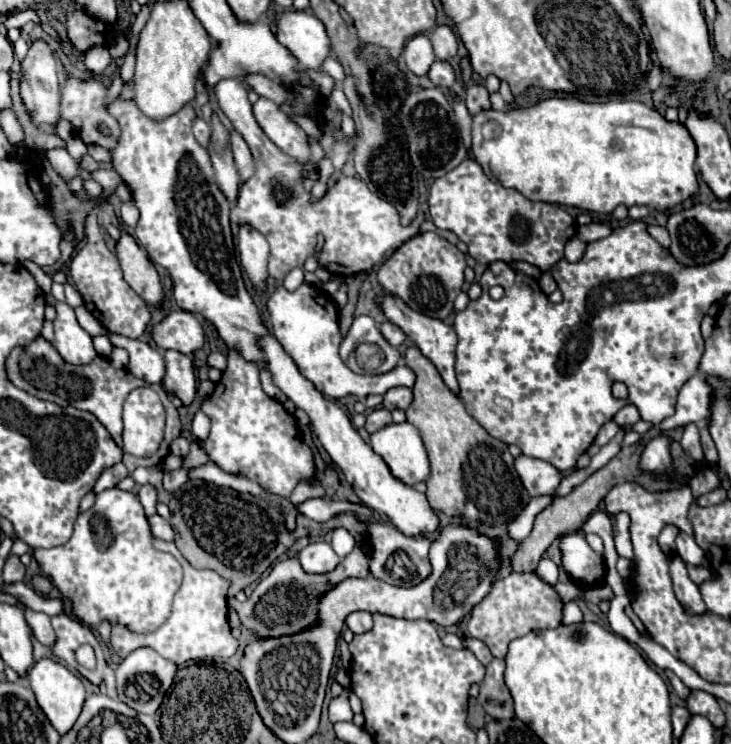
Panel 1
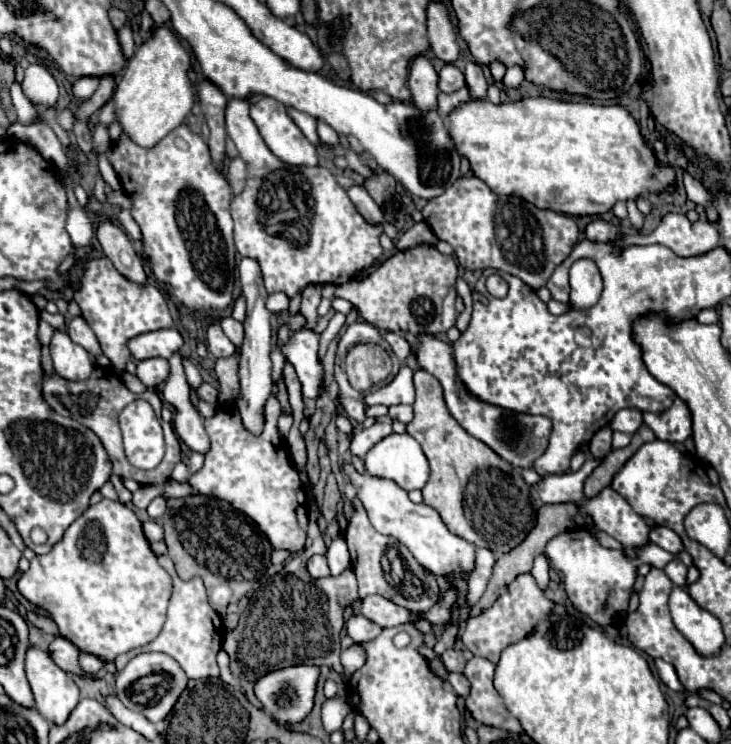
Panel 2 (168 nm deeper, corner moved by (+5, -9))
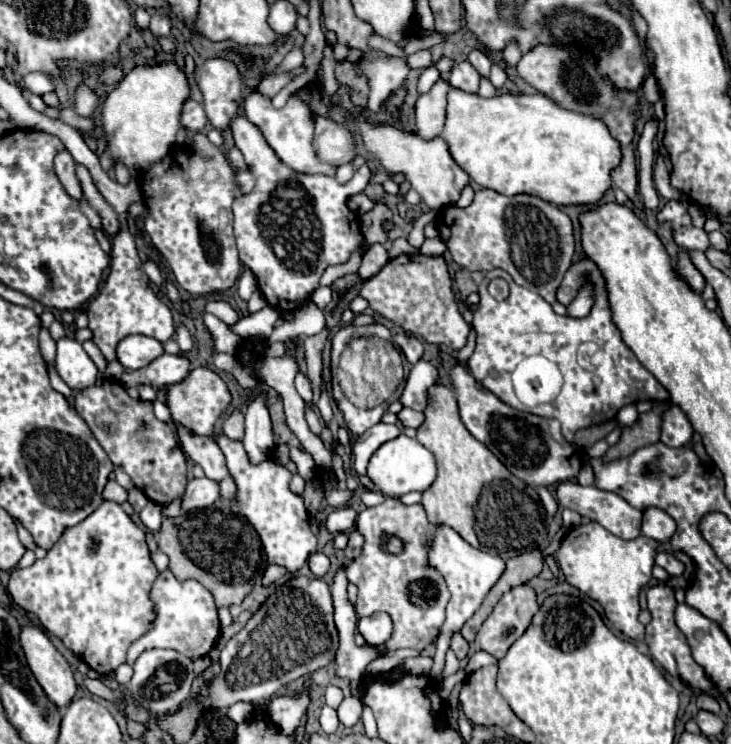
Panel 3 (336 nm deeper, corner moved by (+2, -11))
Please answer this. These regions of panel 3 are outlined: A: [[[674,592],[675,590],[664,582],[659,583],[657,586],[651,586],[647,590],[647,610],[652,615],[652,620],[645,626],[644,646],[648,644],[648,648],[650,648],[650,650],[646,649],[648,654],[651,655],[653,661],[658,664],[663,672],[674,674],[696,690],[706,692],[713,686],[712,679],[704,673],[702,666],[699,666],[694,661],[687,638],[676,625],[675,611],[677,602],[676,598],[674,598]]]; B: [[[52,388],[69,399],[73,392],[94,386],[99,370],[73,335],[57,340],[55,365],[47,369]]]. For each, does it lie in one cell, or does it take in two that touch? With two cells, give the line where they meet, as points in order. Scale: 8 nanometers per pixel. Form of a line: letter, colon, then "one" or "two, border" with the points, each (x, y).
A: one
B: two, border (55, 365), (54, 368), (59, 377), (73, 391)

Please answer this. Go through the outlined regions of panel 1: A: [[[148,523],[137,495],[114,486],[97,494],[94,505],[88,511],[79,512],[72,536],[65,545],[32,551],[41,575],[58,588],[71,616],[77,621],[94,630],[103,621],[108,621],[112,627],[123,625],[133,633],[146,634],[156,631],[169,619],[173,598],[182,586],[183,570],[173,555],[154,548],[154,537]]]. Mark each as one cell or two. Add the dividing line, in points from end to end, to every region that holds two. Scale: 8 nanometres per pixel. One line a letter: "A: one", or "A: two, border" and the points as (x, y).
A: one

